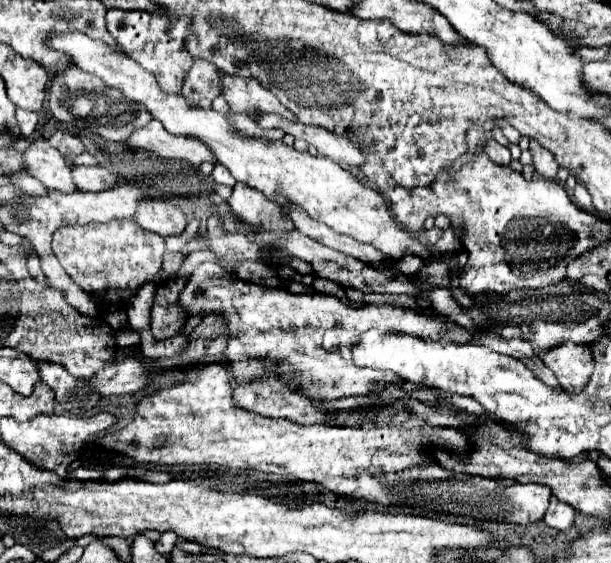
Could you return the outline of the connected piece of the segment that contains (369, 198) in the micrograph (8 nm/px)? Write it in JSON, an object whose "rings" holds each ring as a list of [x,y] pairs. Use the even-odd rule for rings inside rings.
{"rings":[[[71,32],[65,36],[49,38],[49,46],[53,50],[71,54],[81,70],[101,78],[111,88],[119,88],[129,100],[147,106],[153,118],[157,118],[167,132],[195,136],[203,140],[213,150],[217,160],[233,174],[235,180],[257,188],[271,200],[279,204],[283,204],[285,200],[295,202],[313,220],[327,224],[337,234],[347,234],[359,242],[371,244],[389,260],[399,260],[403,254],[415,254],[421,258],[431,256],[429,246],[413,238],[403,226],[395,222],[387,208],[387,200],[377,188],[367,182],[361,182],[353,172],[341,168],[333,160],[323,156],[311,156],[309,152],[297,152],[295,148],[285,146],[283,140],[249,138],[237,132],[233,124],[227,122],[227,116],[223,112],[191,108],[189,100],[185,100],[183,96],[169,96],[161,92],[151,72],[141,68],[141,64],[137,64],[123,52],[109,52],[109,48],[105,48],[101,40],[91,40],[81,32]]]}

